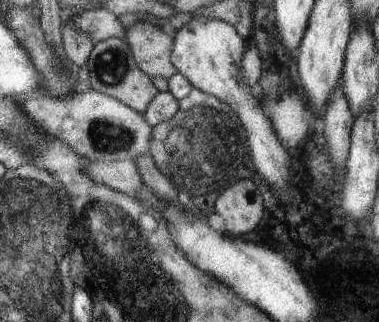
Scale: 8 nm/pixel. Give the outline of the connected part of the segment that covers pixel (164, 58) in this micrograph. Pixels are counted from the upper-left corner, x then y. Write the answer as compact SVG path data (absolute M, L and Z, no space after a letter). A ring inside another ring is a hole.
M137 21L129 29L126 29L124 39L133 49L134 58L137 60L138 66L147 75L150 75L152 78L157 76L163 77L166 80L175 75L176 67L171 61L174 41L167 33L163 32L162 28L151 24L149 21Z

